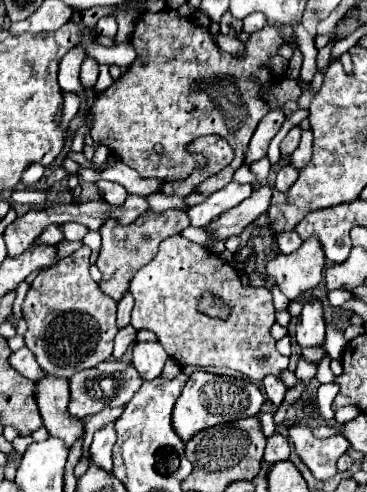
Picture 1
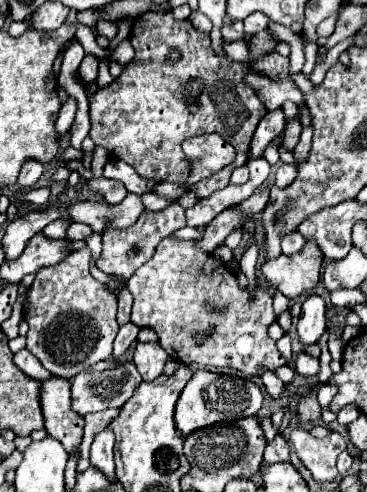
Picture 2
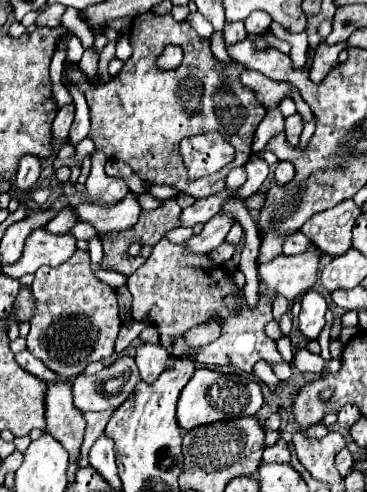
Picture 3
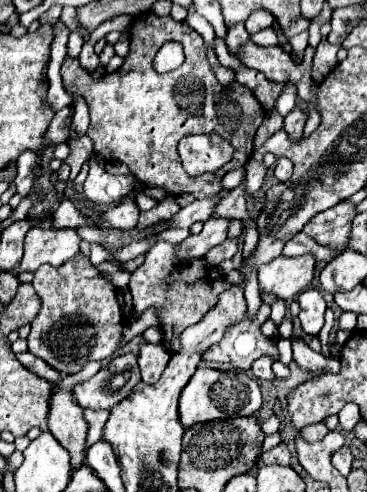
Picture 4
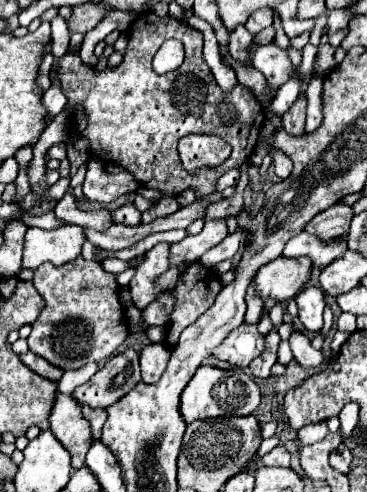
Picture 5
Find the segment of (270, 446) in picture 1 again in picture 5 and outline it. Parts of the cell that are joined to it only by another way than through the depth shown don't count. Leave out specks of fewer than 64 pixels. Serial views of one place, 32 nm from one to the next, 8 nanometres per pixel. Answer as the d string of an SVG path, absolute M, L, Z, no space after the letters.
M276 446L274 450L270 450L268 454L262 456L262 464L264 466L282 466L282 468L288 468L290 466L290 452L284 446Z

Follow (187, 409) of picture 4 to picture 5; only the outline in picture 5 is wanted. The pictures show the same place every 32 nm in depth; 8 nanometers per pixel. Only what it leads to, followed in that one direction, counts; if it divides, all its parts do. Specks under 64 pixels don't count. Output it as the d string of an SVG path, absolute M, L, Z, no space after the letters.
M200 366L180 398L180 414L186 424L194 420L208 418L228 418L228 416L248 416L260 406L260 388L252 380L252 376L240 368L236 370L220 370L212 366Z

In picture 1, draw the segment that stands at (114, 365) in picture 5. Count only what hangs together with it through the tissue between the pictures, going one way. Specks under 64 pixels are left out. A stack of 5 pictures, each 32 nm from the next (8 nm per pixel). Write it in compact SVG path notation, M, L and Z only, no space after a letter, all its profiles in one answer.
M134 366L126 372L120 372L118 378L112 378L112 386L102 384L104 374L84 370L70 376L70 404L68 412L78 420L84 420L90 414L96 414L108 406L124 406L142 386L142 378Z

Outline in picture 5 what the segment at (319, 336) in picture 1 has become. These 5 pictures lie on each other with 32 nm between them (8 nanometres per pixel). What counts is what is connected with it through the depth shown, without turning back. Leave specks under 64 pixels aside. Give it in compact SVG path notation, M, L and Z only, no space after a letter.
M306 286L298 296L296 296L296 304L300 308L300 322L304 324L304 328L308 332L320 332L322 328L322 312L324 312L324 292L316 286Z

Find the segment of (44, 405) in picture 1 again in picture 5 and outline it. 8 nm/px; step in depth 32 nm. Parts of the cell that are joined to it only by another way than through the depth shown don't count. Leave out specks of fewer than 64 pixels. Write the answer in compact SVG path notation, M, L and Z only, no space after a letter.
M56 392L50 412L50 430L70 452L72 466L82 468L86 452L92 446L90 422L82 416L82 408L72 396Z

